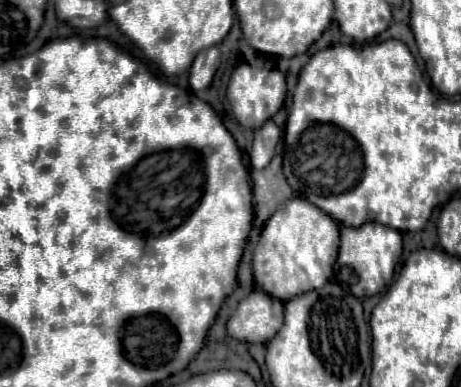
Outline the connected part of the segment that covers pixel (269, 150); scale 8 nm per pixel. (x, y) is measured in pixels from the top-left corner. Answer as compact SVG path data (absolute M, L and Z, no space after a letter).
M271 120L265 122L265 126L255 132L253 152L251 152L251 166L255 170L261 170L271 162L271 158L275 154L277 140L279 140L279 128Z

